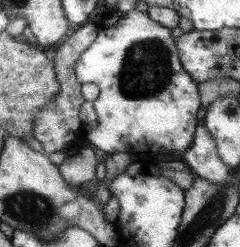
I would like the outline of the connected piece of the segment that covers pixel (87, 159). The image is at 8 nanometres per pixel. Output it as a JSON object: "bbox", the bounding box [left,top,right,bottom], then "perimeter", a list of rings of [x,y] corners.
{"bbox":[59,143,98,185],"perimeter":[[[87,143],[86,148],[82,148],[82,154],[71,156],[59,165],[63,178],[69,185],[82,185],[86,181],[96,179],[96,167],[98,167],[98,155],[95,146]]]}

